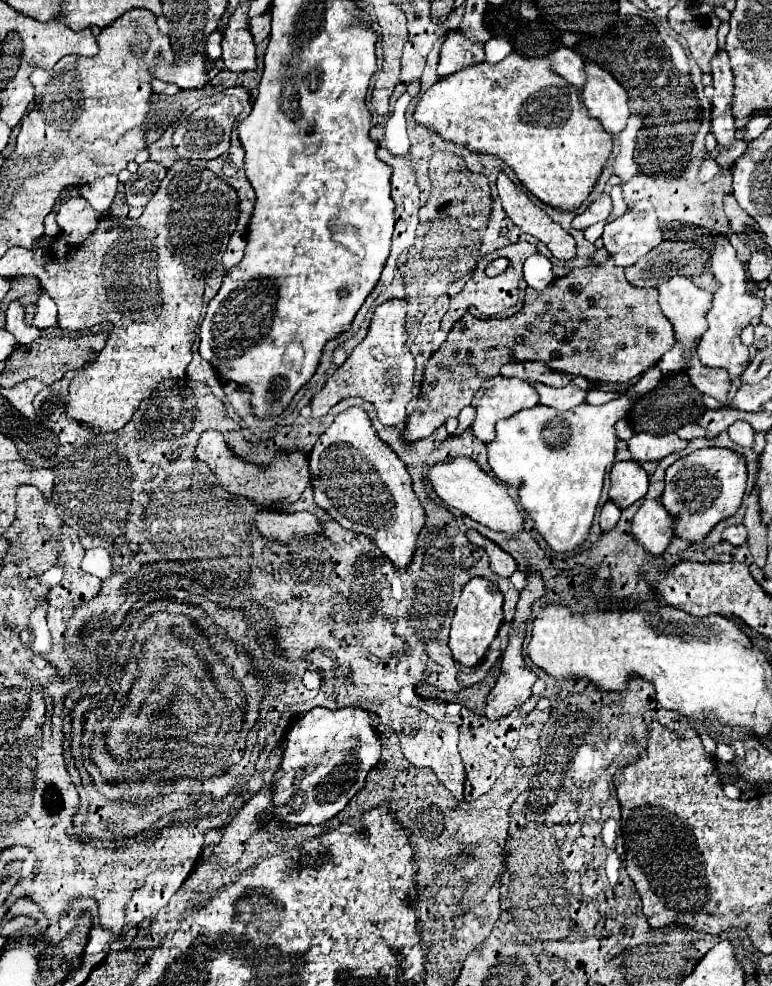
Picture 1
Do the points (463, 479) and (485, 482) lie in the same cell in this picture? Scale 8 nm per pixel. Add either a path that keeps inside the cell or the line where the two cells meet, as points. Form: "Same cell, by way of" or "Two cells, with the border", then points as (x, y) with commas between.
Same cell, by way of (474, 483)

